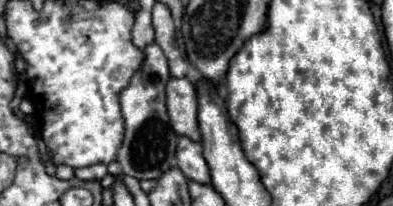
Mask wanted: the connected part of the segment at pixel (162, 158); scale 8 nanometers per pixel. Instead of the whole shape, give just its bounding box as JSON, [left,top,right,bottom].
[117,44,177,180]

